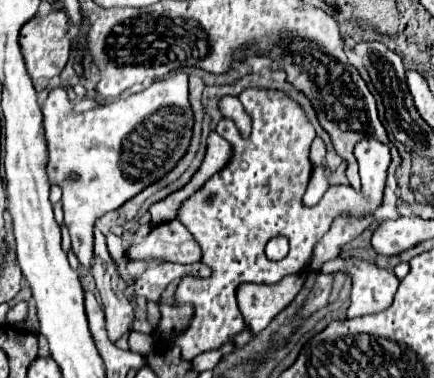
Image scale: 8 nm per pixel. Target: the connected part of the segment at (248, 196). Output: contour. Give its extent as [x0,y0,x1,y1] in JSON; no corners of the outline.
[159,88,391,360]

